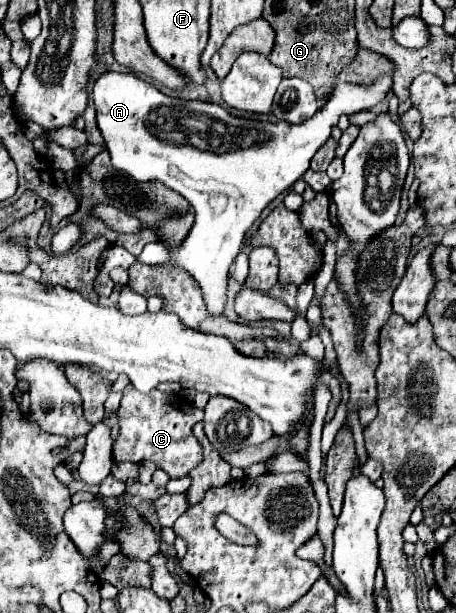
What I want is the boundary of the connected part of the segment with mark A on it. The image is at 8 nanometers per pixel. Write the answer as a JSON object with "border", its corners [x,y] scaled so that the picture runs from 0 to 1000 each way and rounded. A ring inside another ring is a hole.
{"border":[[[235,116],[226,119],[208,139],[204,139],[204,165],[213,181],[213,207],[230,227],[230,240],[243,253],[243,266],[252,276],[283,282],[300,295],[353,295],[371,308],[397,315],[428,341],[428,361],[419,377],[410,380],[406,393],[388,403],[366,403],[353,396],[327,396],[318,400],[314,413],[303,419],[287,416],[274,403],[248,400],[232,408],[221,445],[239,445],[250,436],[270,436],[281,440],[296,427],[344,432],[344,429],[371,429],[397,432],[414,449],[441,465],[445,491],[458,504],[458,514],[476,517],[493,507],[498,491],[498,458],[502,458],[502,436],[511,423],[524,416],[533,403],[533,387],[546,377],[546,370],[568,357],[572,344],[621,312],[629,312],[660,285],[678,276],[678,263],[691,253],[691,246],[721,227],[726,207],[739,204],[748,184],[783,184],[796,178],[809,178],[827,171],[849,148],[857,145],[857,126],[822,129],[814,142],[774,139],[774,135],[743,135],[735,148],[726,152],[726,162],[691,184],[682,194],[643,204],[643,201],[586,201],[564,194],[537,194],[515,191],[498,184],[485,171],[458,168],[458,165],[410,165],[388,162],[353,152],[331,135],[296,126],[292,119],[257,119]],[[371,223],[393,223],[393,233],[371,230]]]}

